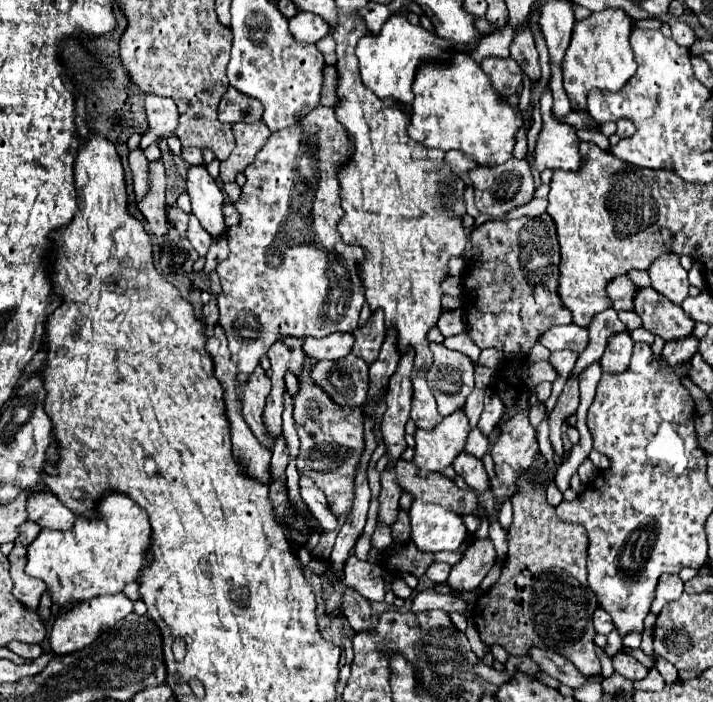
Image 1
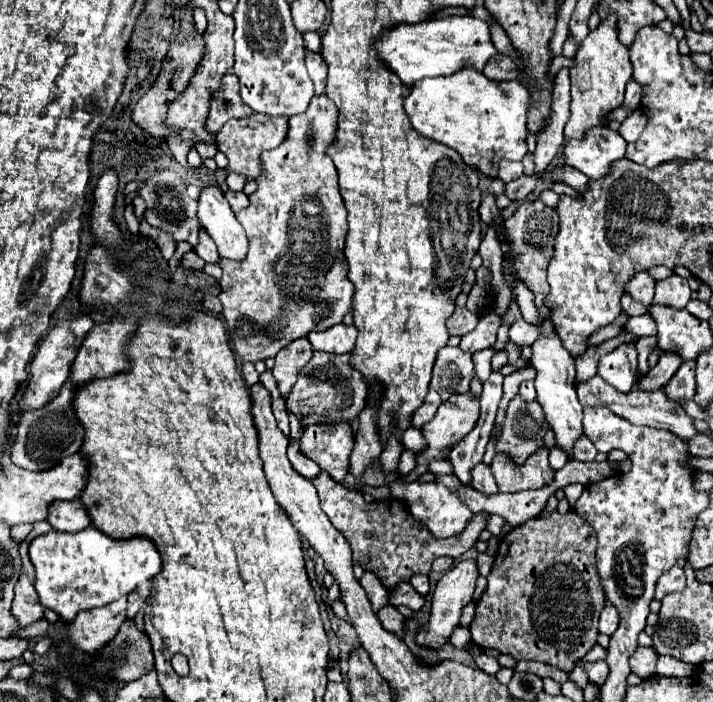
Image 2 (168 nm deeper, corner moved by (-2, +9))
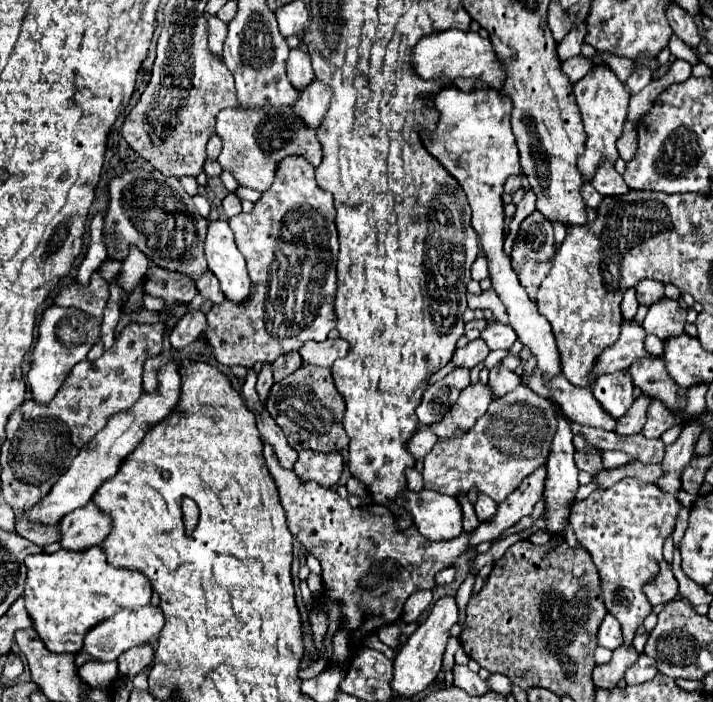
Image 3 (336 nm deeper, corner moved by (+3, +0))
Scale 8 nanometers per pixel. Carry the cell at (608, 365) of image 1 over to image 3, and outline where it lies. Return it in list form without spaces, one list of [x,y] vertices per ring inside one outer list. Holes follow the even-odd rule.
[[[626,372],[602,374],[592,386],[594,398],[600,402],[600,406],[604,406],[606,414],[610,414],[614,420],[624,416],[632,406],[632,390],[632,378]]]

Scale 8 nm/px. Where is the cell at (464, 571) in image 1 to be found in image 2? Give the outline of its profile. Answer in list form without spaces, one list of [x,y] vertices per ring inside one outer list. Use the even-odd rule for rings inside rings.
[[[465,559],[465,561],[459,561],[453,569],[449,569],[437,581],[437,587],[435,587],[435,593],[433,593],[433,605],[431,605],[431,619],[417,633],[417,643],[419,645],[427,645],[427,647],[435,647],[437,649],[437,647],[441,647],[445,643],[445,639],[451,637],[453,629],[459,625],[461,609],[473,599],[473,591],[475,591],[477,579],[479,579],[477,561],[475,559]]]

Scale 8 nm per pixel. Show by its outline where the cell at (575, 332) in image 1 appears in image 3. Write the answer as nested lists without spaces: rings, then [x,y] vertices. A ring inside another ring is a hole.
[[[490,320],[488,326],[482,330],[480,338],[486,342],[486,346],[490,350],[498,350],[498,348],[510,348],[516,340],[516,332],[512,330],[512,326],[504,326],[496,320]]]

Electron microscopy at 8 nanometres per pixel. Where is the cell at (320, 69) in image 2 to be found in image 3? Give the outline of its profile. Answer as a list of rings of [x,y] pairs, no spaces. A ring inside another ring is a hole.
[[[304,48],[290,50],[288,62],[286,62],[286,76],[292,82],[292,86],[296,86],[296,88],[304,88],[306,84],[310,84],[314,80],[312,64],[310,64],[310,58],[304,52]]]

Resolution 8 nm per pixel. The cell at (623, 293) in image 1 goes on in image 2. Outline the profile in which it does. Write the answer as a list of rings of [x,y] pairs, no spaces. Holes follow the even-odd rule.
[[[641,271],[629,279],[629,283],[625,285],[625,293],[629,293],[635,301],[641,301],[643,305],[649,307],[653,301],[653,287],[655,287],[655,279],[649,273]]]

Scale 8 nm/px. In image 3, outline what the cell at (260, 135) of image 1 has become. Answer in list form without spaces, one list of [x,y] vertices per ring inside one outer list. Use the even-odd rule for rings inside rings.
[[[272,106],[272,110],[226,108],[218,114],[216,134],[224,142],[222,154],[218,156],[220,166],[228,170],[240,186],[254,188],[258,192],[272,186],[276,166],[284,160],[284,156],[302,156],[314,168],[322,160],[316,132],[310,126],[304,126],[304,120],[292,110],[292,106]]]

